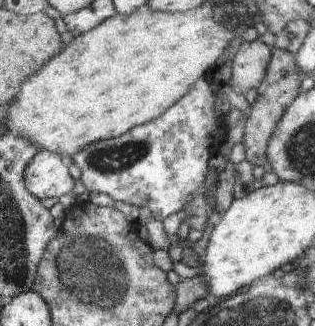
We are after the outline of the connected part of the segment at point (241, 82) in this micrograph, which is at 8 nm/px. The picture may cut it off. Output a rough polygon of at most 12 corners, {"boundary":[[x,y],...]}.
{"boundary":[[241,43],[231,87],[245,95],[264,84],[272,48]]}

